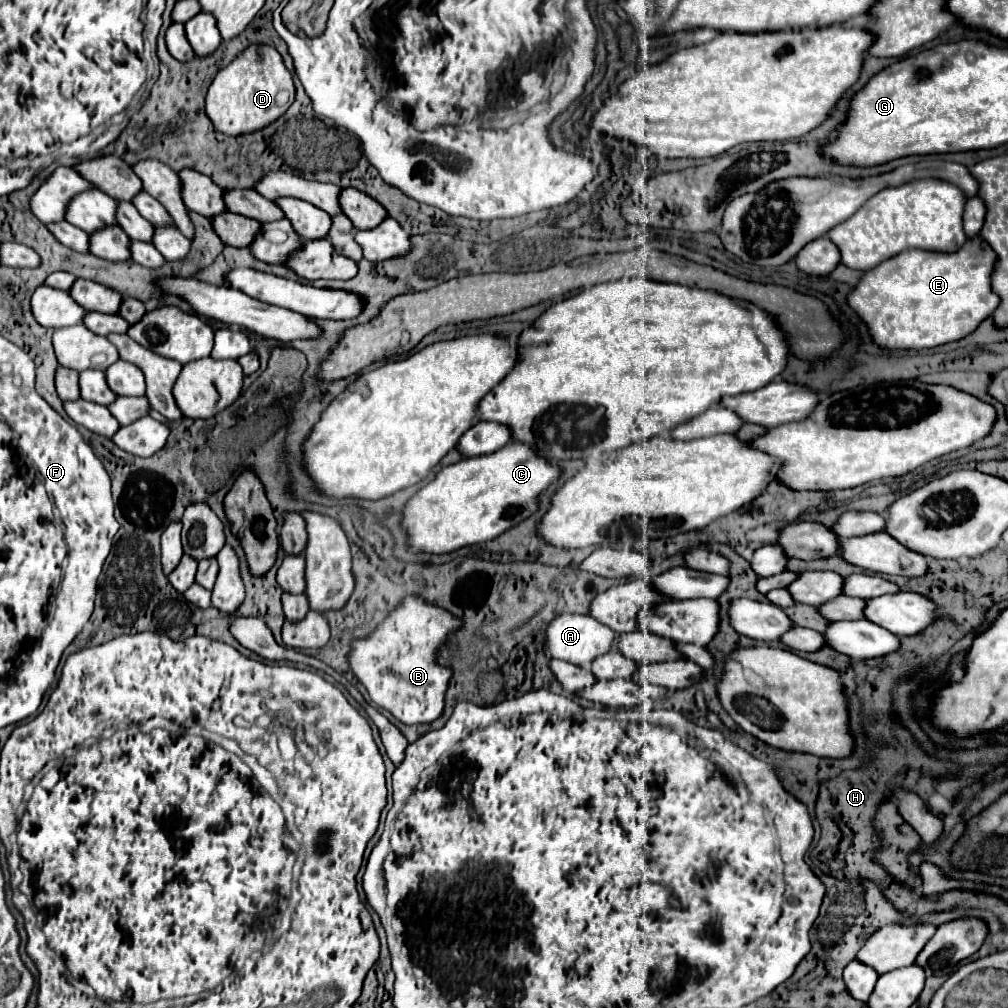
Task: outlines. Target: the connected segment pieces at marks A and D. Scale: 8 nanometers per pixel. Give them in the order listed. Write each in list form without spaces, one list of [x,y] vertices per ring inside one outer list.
[[[561,614],[557,616],[551,626],[547,628],[547,650],[551,650],[551,658],[563,658],[567,662],[575,662],[579,666],[587,666],[597,656],[609,654],[617,648],[619,634],[609,628],[607,624],[601,624],[593,616],[579,616],[579,614]]]
[[[249,46],[213,80],[205,98],[205,114],[225,136],[245,136],[279,120],[295,100],[295,86],[281,56],[271,46]]]

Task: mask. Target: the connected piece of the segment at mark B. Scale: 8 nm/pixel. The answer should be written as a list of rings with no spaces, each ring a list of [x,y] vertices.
[[[419,594],[407,596],[367,638],[353,638],[347,656],[349,668],[367,688],[373,704],[389,710],[399,722],[433,722],[443,714],[445,692],[453,676],[451,670],[437,664],[439,646],[447,644],[447,636],[461,626],[463,620],[445,608],[427,604]]]

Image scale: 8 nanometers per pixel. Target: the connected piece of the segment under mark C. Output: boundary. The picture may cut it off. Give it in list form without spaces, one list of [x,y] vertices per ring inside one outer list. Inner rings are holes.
[[[511,440],[495,454],[471,456],[445,466],[403,510],[409,544],[413,550],[443,554],[461,546],[489,542],[535,514],[539,510],[541,494],[561,476],[561,472],[561,466],[545,460],[535,454],[529,444],[517,440]]]

